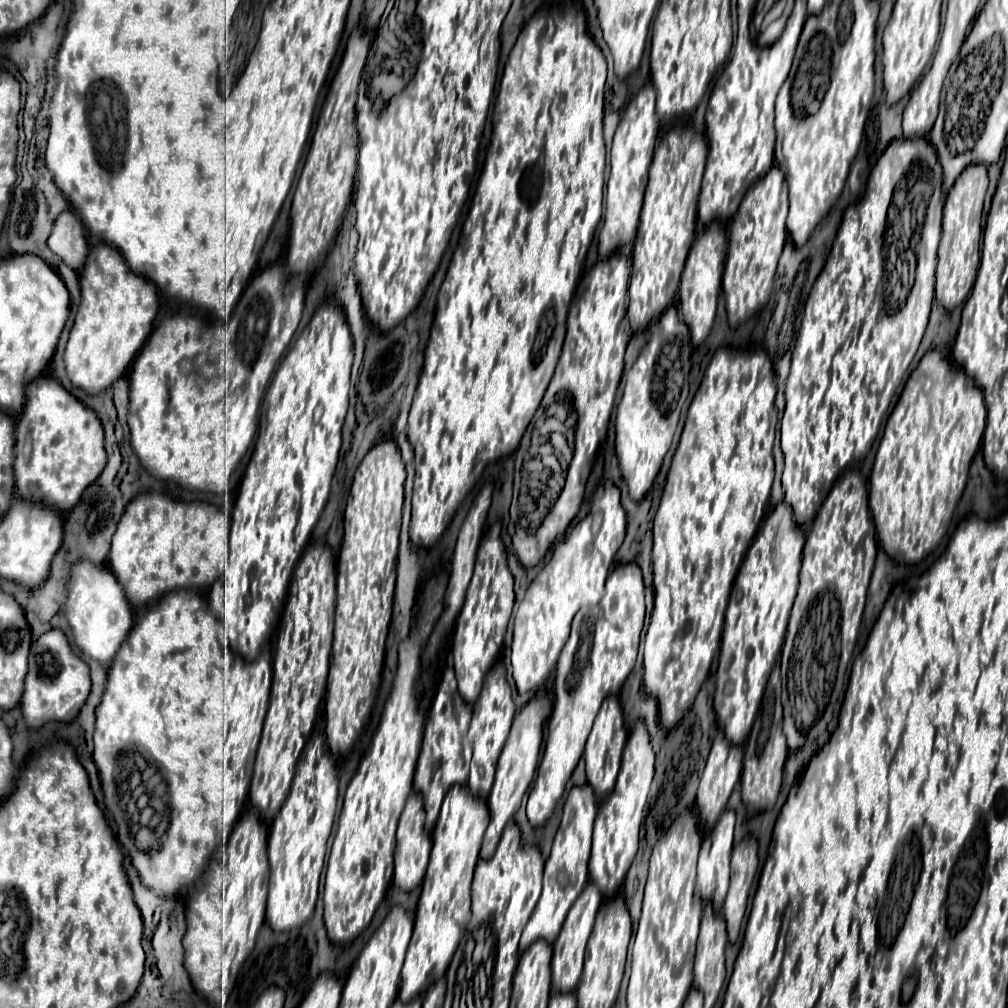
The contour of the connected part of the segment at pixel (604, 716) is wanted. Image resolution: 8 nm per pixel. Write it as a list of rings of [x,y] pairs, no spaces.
[[[610,695],[604,699],[598,715],[596,715],[596,721],[594,721],[594,727],[588,735],[588,741],[586,741],[586,751],[584,751],[584,761],[586,761],[586,777],[588,777],[588,783],[592,785],[598,801],[602,801],[614,787],[616,783],[616,775],[618,775],[618,769],[620,769],[620,755],[622,755],[622,747],[626,743],[626,727],[624,727],[624,719],[622,719],[622,709],[620,709],[620,701],[616,695]]]

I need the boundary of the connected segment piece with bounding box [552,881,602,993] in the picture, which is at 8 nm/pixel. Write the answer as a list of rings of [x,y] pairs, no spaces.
[[[588,881],[586,887],[584,887],[584,891],[580,893],[580,897],[570,907],[570,911],[566,915],[566,921],[562,925],[562,931],[560,931],[558,939],[554,941],[554,959],[552,959],[552,989],[554,991],[568,993],[568,991],[576,989],[576,985],[580,981],[580,975],[582,975],[586,941],[588,941],[588,935],[592,931],[594,917],[596,917],[596,911],[600,907],[600,903],[602,903],[600,891],[596,889],[596,885],[592,881]]]

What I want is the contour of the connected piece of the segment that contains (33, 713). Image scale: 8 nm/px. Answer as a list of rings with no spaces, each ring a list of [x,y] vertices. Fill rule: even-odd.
[[[50,629],[38,641],[32,643],[32,653],[28,659],[28,675],[24,681],[24,695],[20,701],[24,719],[28,727],[40,727],[46,721],[72,721],[84,705],[90,693],[90,669],[72,651],[64,631]]]

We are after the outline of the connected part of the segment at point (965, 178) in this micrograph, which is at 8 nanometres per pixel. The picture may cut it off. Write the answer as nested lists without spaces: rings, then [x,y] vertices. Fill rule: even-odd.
[[[982,163],[968,165],[952,189],[948,191],[942,217],[942,241],[938,247],[938,269],[936,269],[936,299],[950,311],[958,307],[970,293],[976,269],[980,263],[980,241],[982,241],[982,205],[989,186],[988,170]]]

